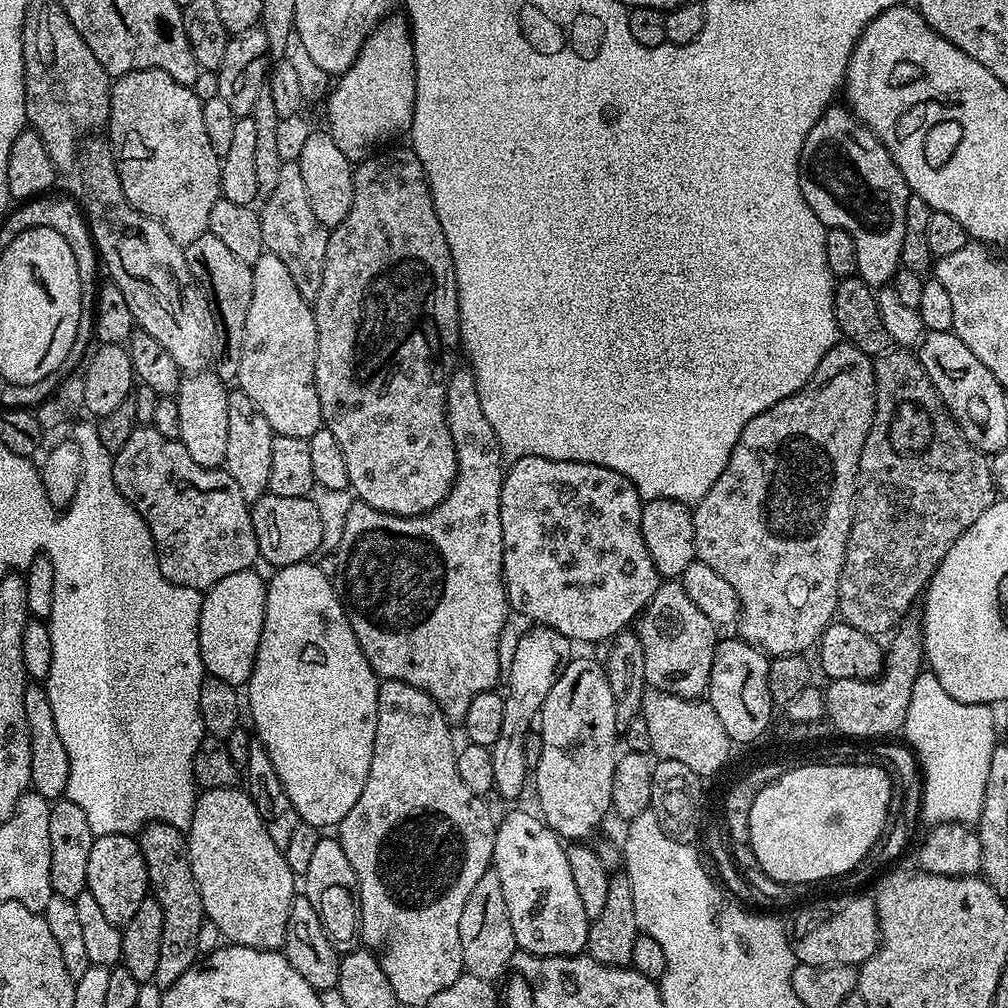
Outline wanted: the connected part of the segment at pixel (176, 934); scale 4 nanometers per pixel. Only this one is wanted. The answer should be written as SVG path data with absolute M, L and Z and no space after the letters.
M145 824L138 836L142 858L148 871L151 895L162 906L162 951L158 954L158 970L154 981L157 989L170 987L182 974L190 971L198 960L198 929L205 920L204 907L192 867L188 861L188 842L181 829L169 824Z

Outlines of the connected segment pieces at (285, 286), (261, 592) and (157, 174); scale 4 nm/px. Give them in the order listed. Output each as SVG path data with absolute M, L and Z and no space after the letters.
M263 252L250 267L250 314L246 314L246 338L236 375L238 388L262 410L275 435L307 441L324 422L314 382L318 350L316 314L310 301L298 294L290 269L272 252Z
M255 569L227 575L203 595L199 614L199 652L205 671L237 688L252 676L265 620L267 581Z
M147 68L134 70L112 80L110 114L106 135L116 153L116 169L122 190L132 208L156 220L174 238L174 242L187 246L194 238L208 231L210 209L220 195L220 155L210 146L206 125L202 122L204 101L199 100L191 86L178 82L166 70Z

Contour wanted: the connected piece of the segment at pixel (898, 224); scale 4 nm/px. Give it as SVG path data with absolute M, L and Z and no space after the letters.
M836 102L827 108L818 122L814 122L810 134L806 134L800 155L800 185L802 198L806 198L810 210L818 214L825 228L841 228L854 238L854 250L858 250L856 271L860 279L874 290L891 285L893 276L902 267L900 259L902 242L906 238L906 206L910 189L887 146L843 103Z

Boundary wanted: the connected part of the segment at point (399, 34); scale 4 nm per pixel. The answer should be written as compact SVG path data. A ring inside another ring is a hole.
M389 15L380 21L364 40L356 61L337 80L328 92L328 124L338 142L338 150L353 162L368 159L369 155L387 140L409 131L414 118L416 101L416 59L412 45L412 29L403 15Z

